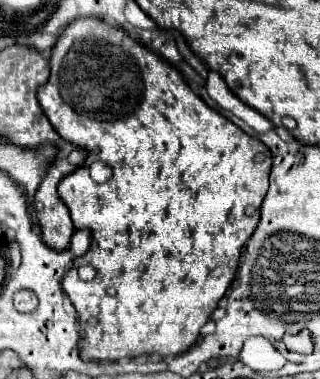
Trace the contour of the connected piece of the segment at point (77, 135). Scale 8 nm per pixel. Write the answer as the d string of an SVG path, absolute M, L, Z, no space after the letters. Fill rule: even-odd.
M86 17L86 19L76 19L74 23L70 23L66 27L66 31L58 37L58 43L56 43L52 57L50 57L50 67L52 67L52 73L50 73L48 83L38 89L40 107L46 113L46 117L50 119L52 127L58 131L58 135L62 135L66 141L74 143L76 147L82 147L88 151L86 165L76 169L68 177L64 177L58 185L58 195L66 203L66 207L70 209L74 227L88 229L90 237L92 237L90 249L82 257L74 259L72 269L66 273L66 277L62 281L66 295L70 297L72 305L78 311L78 319L80 319L80 327L82 327L82 331L80 331L82 337L78 343L80 359L90 363L90 361L132 359L132 357L140 357L140 355L160 355L162 359L176 357L178 353L188 351L196 343L196 339L200 337L200 329L212 317L212 311L218 307L218 301L226 295L230 283L236 277L242 247L260 221L260 207L262 207L264 195L268 191L268 175L270 175L270 163L272 163L270 151L268 151L268 147L264 147L264 143L246 135L232 121L228 121L226 117L222 117L220 113L210 109L190 89L190 85L184 81L180 71L176 71L174 65L170 65L166 59L162 59L154 51L150 51L144 45L140 45L138 41L134 41L124 29L116 29L100 19ZM94 161L104 161L112 167L114 177L108 183L98 185L90 179L88 167ZM84 263L90 263L96 267L96 277L88 283L78 277L78 267ZM90 319L96 319L96 325L90 325L88 323Z

